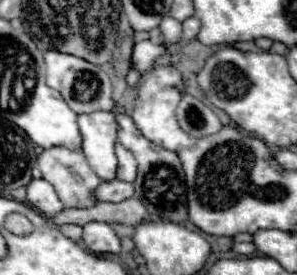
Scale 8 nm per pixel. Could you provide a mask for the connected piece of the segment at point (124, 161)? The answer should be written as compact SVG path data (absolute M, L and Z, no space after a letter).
M119 142L115 144L115 154L117 154L117 160L119 160L117 178L123 180L123 182L133 182L135 174L137 174L137 162L135 162L133 154L127 148L123 148Z

